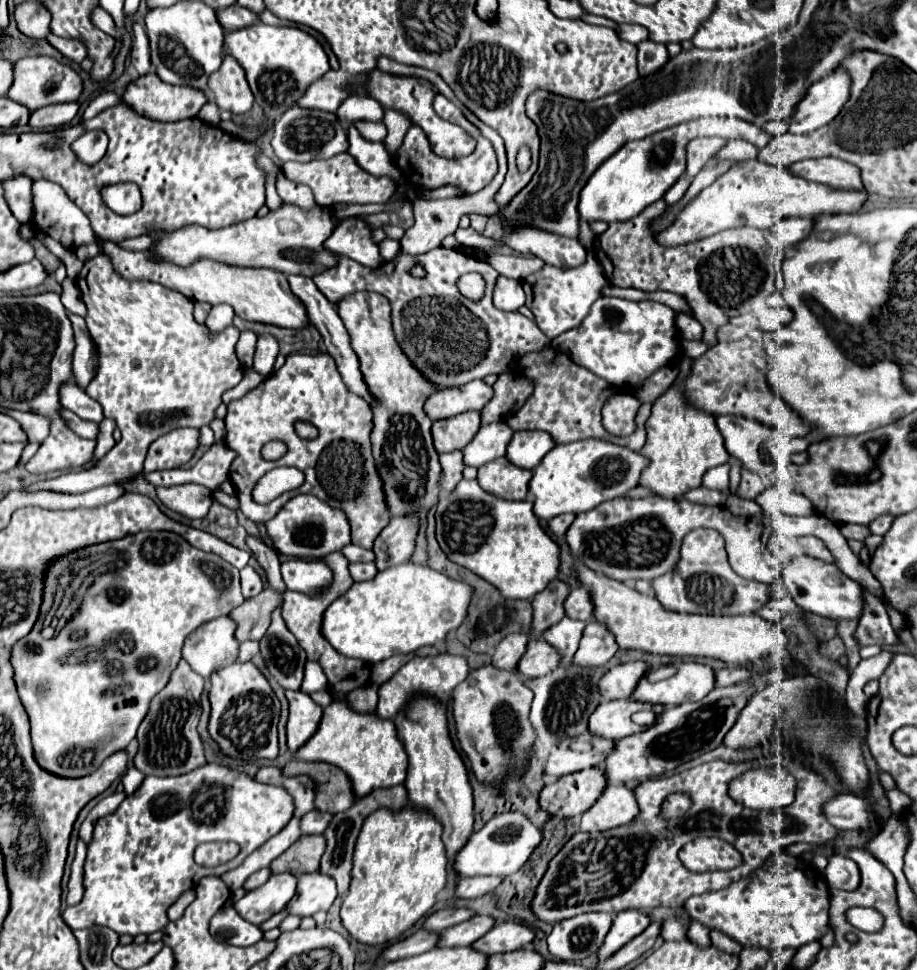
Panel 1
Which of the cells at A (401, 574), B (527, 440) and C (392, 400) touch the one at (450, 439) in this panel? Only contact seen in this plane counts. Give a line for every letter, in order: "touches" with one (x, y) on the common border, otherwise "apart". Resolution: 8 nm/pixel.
A: apart
B: apart
C: touches (432, 439)

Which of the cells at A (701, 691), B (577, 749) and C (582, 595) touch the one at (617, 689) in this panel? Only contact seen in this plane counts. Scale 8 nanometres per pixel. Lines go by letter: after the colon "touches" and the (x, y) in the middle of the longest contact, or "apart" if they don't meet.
A: touches (637, 685)
B: apart
C: apart

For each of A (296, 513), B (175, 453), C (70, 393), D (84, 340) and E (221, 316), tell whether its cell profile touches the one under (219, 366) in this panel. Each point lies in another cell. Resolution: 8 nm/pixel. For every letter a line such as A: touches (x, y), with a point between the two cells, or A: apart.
A: apart
B: touches (163, 435)
C: touches (96, 401)
D: touches (95, 348)
E: touches (215, 332)

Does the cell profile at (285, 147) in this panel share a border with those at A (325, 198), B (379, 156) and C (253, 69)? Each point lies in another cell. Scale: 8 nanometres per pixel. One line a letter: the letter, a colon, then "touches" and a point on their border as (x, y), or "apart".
A: touches (315, 159)
B: touches (347, 138)
C: touches (280, 116)

